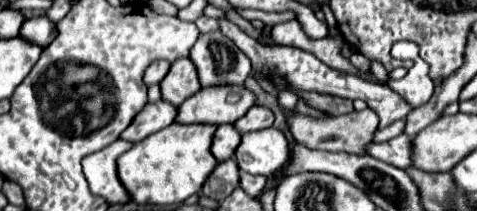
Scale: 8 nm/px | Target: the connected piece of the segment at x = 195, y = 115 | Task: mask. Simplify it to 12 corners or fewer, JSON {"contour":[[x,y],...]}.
{"contour":[[244,86],[202,88],[176,122],[232,124],[254,106]]}

